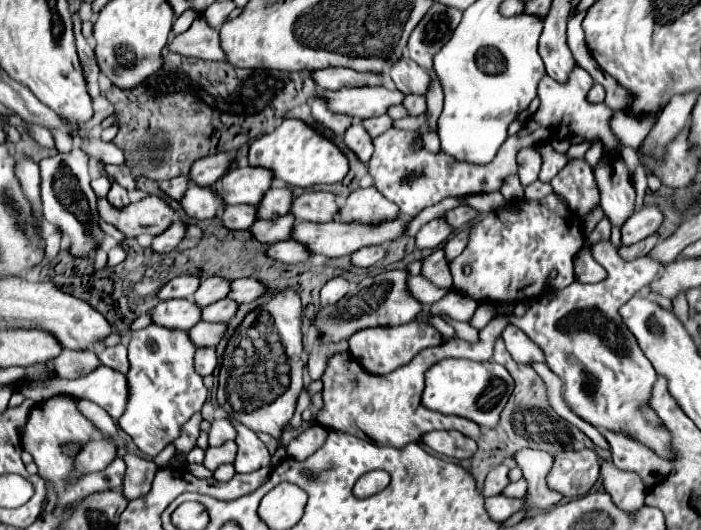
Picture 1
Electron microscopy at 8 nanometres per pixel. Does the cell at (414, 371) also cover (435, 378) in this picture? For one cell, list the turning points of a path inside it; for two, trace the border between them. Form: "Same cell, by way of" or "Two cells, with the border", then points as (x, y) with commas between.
Two cells, with the border (470, 421), (463, 417), (444, 415), (424, 407), (421, 396), (425, 389), (425, 374), (431, 366), (444, 359), (487, 361)

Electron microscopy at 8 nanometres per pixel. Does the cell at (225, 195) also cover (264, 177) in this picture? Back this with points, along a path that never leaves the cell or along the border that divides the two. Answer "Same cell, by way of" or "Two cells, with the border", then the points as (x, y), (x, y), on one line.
Same cell, by way of (242, 181)

